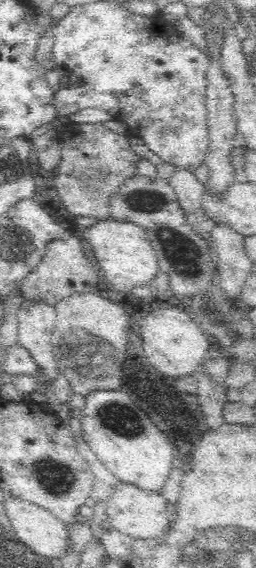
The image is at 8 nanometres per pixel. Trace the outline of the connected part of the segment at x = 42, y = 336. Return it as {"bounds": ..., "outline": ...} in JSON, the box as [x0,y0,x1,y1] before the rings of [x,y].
{"bounds":[17,298,60,382],"outline":[[[26,298],[17,311],[19,321],[17,343],[29,350],[34,358],[34,366],[45,374],[48,382],[60,372],[57,360],[54,359],[51,333],[57,320],[57,309],[54,303],[39,298]]]}

